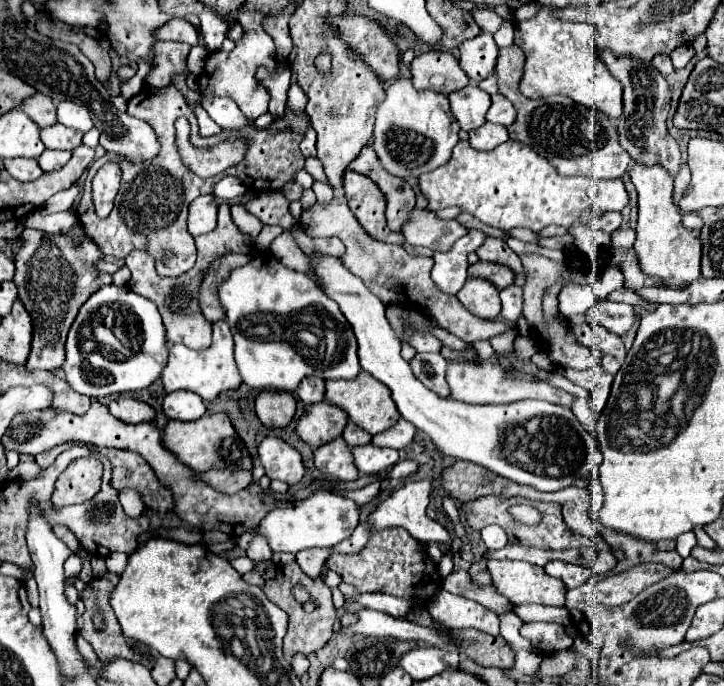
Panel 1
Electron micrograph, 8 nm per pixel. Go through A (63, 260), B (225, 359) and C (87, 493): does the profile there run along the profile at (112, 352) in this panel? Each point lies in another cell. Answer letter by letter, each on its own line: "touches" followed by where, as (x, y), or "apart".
A: touches (75, 318)
B: touches (166, 362)
C: apart

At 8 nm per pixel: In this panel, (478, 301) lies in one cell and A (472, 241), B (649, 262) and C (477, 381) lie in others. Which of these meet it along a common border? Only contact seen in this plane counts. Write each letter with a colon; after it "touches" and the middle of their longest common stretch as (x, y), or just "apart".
A: touches (462, 286)
B: apart
C: apart

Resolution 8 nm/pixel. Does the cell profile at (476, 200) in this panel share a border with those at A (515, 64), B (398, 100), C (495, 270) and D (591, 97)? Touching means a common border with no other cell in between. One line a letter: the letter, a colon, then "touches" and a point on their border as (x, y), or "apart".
A: touches (545, 158)
B: touches (443, 164)
C: apart
D: apart

